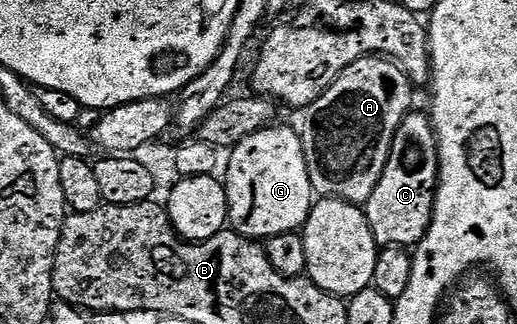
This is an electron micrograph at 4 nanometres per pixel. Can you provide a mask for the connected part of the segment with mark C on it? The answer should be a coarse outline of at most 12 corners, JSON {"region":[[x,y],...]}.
{"region":[[407,114],[364,204],[379,247],[425,239],[440,189],[431,115]]}

